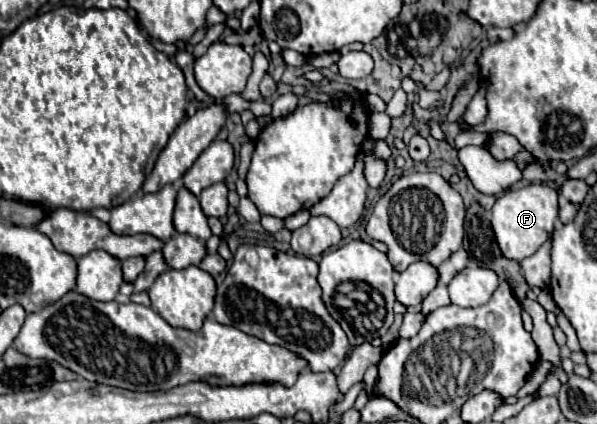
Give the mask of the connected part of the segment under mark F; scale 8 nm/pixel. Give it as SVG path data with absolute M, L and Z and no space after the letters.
M529 184L519 190L509 190L497 198L493 206L491 226L495 240L505 258L521 262L533 256L553 234L553 224L557 220L557 190L545 184Z

